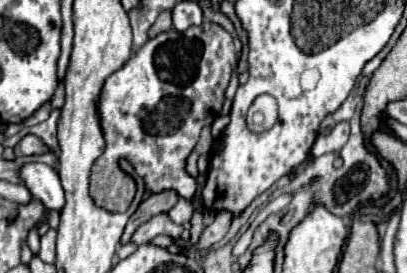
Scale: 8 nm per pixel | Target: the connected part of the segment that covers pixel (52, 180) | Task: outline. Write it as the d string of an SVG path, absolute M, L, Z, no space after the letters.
M28 162L28 164L22 164L20 174L34 198L38 198L48 210L62 210L64 192L58 180L58 172L52 166Z

